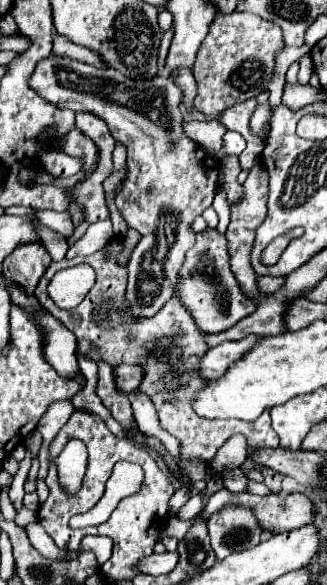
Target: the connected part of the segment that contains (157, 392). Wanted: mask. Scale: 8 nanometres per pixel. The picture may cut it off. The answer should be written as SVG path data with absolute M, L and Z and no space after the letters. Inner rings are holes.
M115 236L99 252L91 256L77 256L73 260L65 258L65 260L53 262L49 270L41 276L35 288L37 300L43 304L45 310L49 310L57 320L61 320L77 336L77 350L81 356L97 364L99 362L105 362L109 366L135 364L143 368L141 384L133 390L133 394L135 396L143 394L151 398L159 414L161 428L179 440L179 458L183 462L201 460L211 466L217 450L233 434L243 434L247 438L249 452L259 450L259 448L278 447L279 438L275 430L271 428L269 412L263 412L253 422L245 422L245 420L207 420L193 410L195 396L211 384L211 380L207 380L199 372L199 362L203 354L209 350L209 346L205 344L207 334L199 330L199 326L193 322L191 312L183 306L183 300L177 296L167 300L161 306L161 310L151 318L141 318L141 316L131 314L131 308L127 304L127 264L117 262L117 256L123 252L123 248L125 248L125 240L121 236ZM81 262L91 264L95 268L97 282L77 308L61 310L47 296L47 284L51 282L57 270L81 264Z

